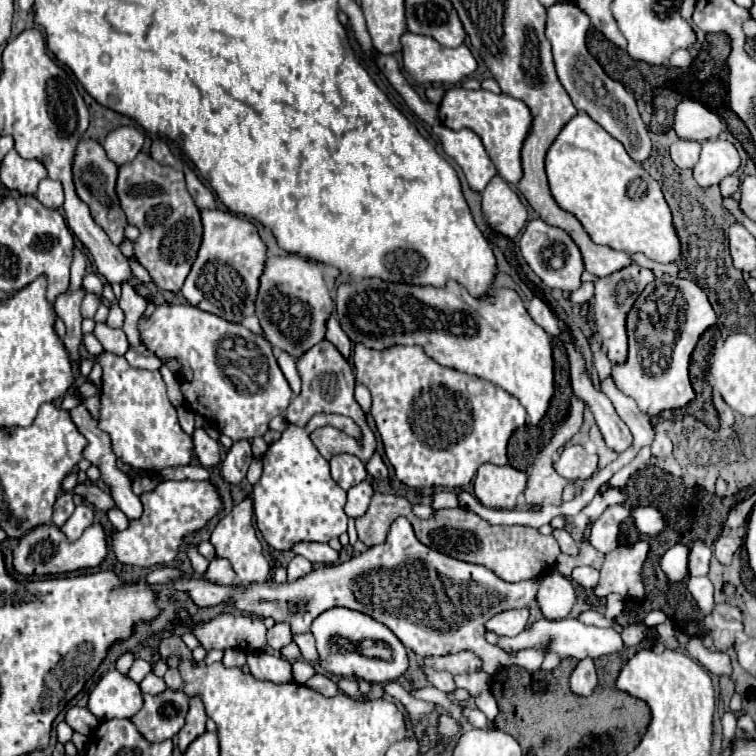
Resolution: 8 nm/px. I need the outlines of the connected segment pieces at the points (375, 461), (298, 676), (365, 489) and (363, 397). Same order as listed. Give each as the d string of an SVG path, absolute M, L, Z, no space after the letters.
M375 454L369 462L367 462L367 472L373 476L373 478L387 478L389 476L389 470L387 470L387 466L385 466L385 462L383 462L383 458L379 456L379 454Z
M295 660L295 662L291 662L291 668L293 668L293 680L295 680L297 684L305 684L305 682L315 674L313 666L311 666L309 662L305 662L305 660Z
M365 480L353 488L347 490L347 504L345 504L345 514L349 518L359 518L365 514L369 500L373 496L373 486Z
M355 382L355 392L357 392L355 400L361 404L361 408L363 408L365 412L369 412L369 406L371 406L371 394L369 394L369 390L367 390L363 384Z

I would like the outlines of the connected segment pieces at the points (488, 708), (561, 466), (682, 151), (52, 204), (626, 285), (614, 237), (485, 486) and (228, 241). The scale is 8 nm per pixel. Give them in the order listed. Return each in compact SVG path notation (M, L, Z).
M483 692L483 694L479 694L479 696L475 698L475 706L487 716L487 722L493 724L495 716L497 716L497 702L495 702L493 694L491 694L491 692Z
M571 444L561 450L559 458L553 462L553 468L557 470L557 474L561 474L567 480L587 480L597 470L597 460L593 458L593 466L591 466L591 456L587 458L583 446Z
M677 140L675 144L671 144L669 154L671 154L671 160L675 162L677 168L687 170L687 168L693 168L697 164L699 150L701 150L701 144L697 144L697 142Z
M51 178L41 180L39 190L37 190L35 196L47 208L61 208L63 206L63 186L57 180L51 180Z
M629 264L629 268L621 268L621 272L613 272L611 276L599 278L595 282L595 304L593 304L593 318L597 336L601 338L607 356L611 362L623 362L627 356L627 334L625 334L625 316L631 310L635 298L643 292L643 288L653 282L655 276L651 270L641 268L637 264Z
M579 112L561 128L545 156L545 170L555 202L577 216L595 244L621 252L643 252L661 264L669 264L681 254L679 238L671 226L671 210L659 184L589 114Z
M483 464L477 470L473 490L479 502L487 508L513 510L517 506L517 496L525 490L527 476L525 472L513 466L495 466Z
M203 210L203 244L197 260L181 288L185 300L205 312L221 316L229 322L243 322L243 318L255 314L257 284L265 270L267 250L259 238L257 228L231 212L225 210Z

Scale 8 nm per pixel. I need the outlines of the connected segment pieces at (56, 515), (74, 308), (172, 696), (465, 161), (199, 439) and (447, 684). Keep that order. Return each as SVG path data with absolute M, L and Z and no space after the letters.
M71 492L61 494L61 496L55 500L55 506L53 506L53 524L55 524L55 526L63 526L63 524L67 522L67 518L73 514L73 510L75 510L73 494L71 494Z
M83 290L81 292L75 292L75 294L61 294L55 302L55 312L57 316L65 322L67 326L67 336L63 338L63 344L69 352L69 358L73 360L73 368L79 372L79 346L81 346L81 312L79 312L79 306L81 306L81 298L83 298Z
M167 688L157 696L145 694L143 708L131 718L131 722L137 726L141 736L145 736L145 740L165 742L181 730L187 710L189 700L183 688L179 688L177 692Z
M437 126L435 134L441 138L447 156L451 156L463 170L469 188L473 192L483 192L489 180L497 174L497 170L489 154L485 152L481 138L469 128L455 132L445 126Z
M195 428L193 430L193 442L195 442L195 452L201 462L201 466L215 466L221 460L221 446L217 440L213 440L205 428Z
M425 668L423 672L425 672L427 680L429 680L437 690L441 690L441 692L445 692L445 694L451 694L451 692L455 690L455 682L449 672L435 672L435 670L431 670L431 668Z

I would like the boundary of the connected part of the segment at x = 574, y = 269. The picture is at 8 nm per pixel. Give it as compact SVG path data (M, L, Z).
M537 218L537 220L527 222L519 244L521 244L521 254L523 254L525 262L543 280L543 284L547 284L549 288L565 290L565 292L577 290L581 286L581 274L583 274L581 254L565 230L553 228Z

